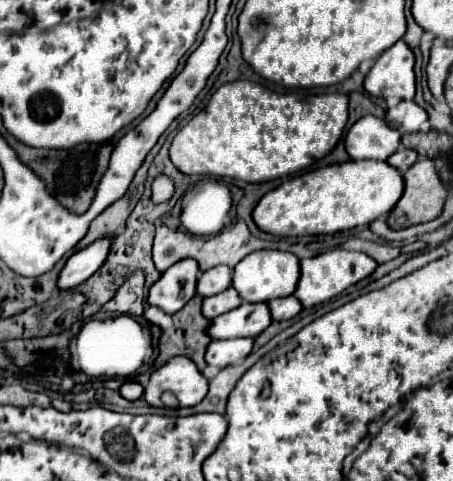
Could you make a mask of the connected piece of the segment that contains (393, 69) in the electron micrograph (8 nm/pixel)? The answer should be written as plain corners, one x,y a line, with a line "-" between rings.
398,40
370,68
364,78
364,88
378,98
412,100
416,92
414,80
414,54
404,40

